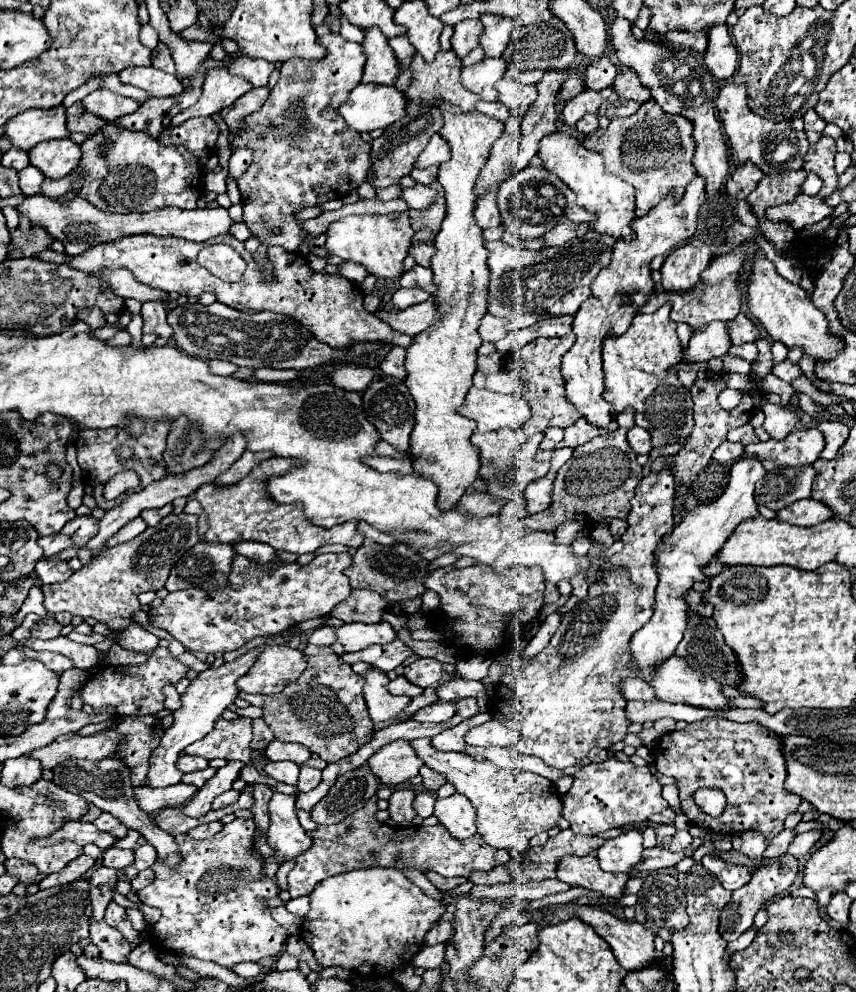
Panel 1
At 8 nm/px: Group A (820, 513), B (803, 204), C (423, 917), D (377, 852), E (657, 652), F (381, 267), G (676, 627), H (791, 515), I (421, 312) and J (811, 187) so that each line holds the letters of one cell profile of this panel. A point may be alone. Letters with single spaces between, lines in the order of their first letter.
A H
B
C
D
E G
F
I
J

